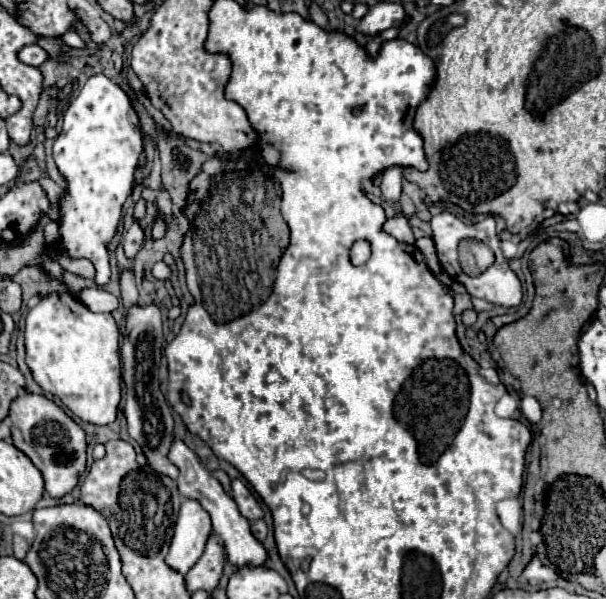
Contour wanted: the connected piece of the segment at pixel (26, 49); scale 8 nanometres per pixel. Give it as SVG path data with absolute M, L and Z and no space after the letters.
M32 44L32 46L22 46L22 48L18 50L18 58L20 58L20 62L24 62L24 64L40 66L40 64L48 58L48 54L46 54L46 50L42 50L38 44Z

